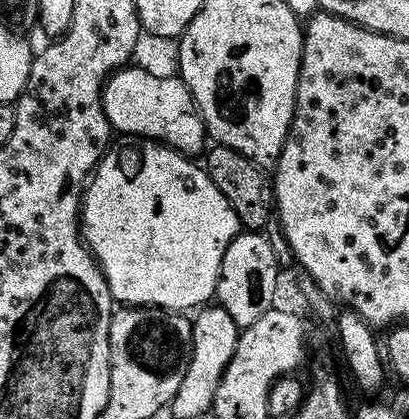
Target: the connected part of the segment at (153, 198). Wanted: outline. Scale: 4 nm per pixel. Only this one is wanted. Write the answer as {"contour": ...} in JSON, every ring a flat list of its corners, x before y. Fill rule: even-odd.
{"contour":[[132,137,130,140,119,141,108,146,107,151,103,153,102,160,95,165,95,173,84,185,79,212,83,241,87,243,87,249,98,262,112,299,123,306,158,306,176,312,187,312,190,311,190,306,199,308,210,303,215,298,215,285,219,279,219,269,221,260,225,256,225,248,229,248,229,244,241,230,237,212,233,212,233,208,229,208,229,200,225,200,225,196,221,196,221,188,217,188,217,184,213,184,206,169,200,163,198,166,195,160,192,160,188,155,172,150,170,146,165,146,162,142,153,142,150,138]]}

